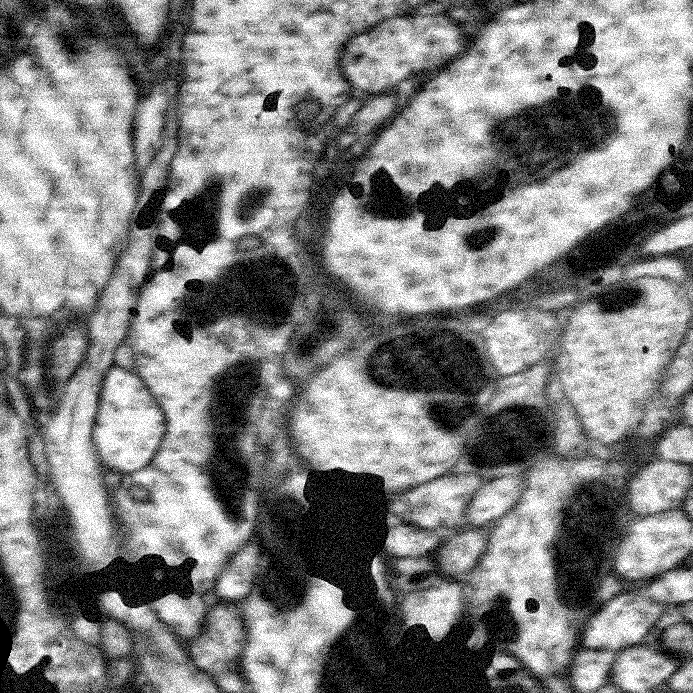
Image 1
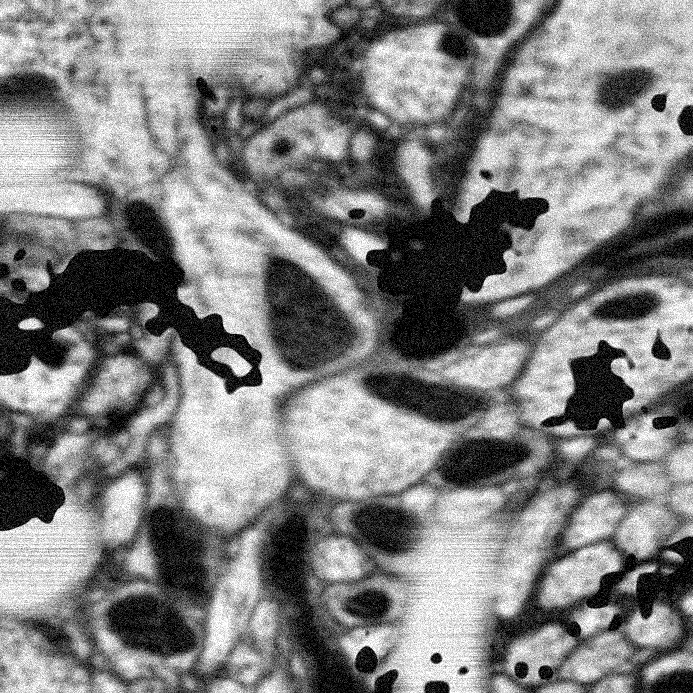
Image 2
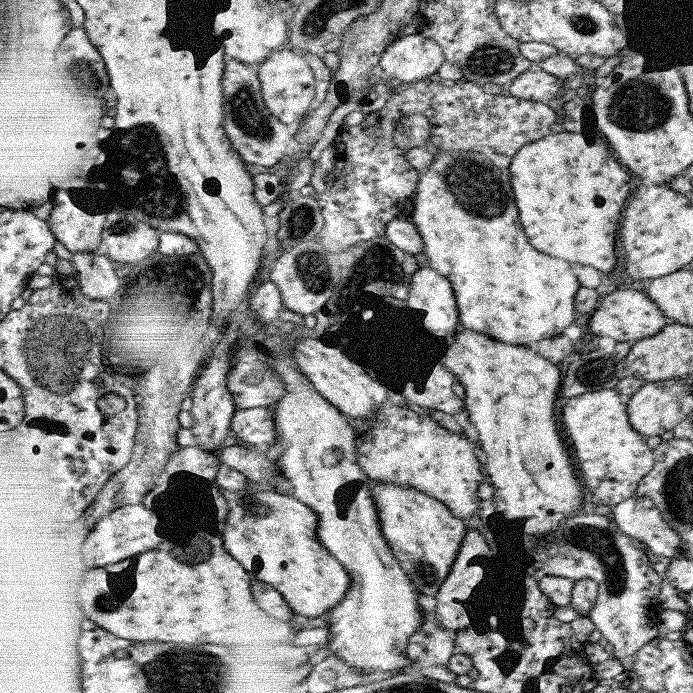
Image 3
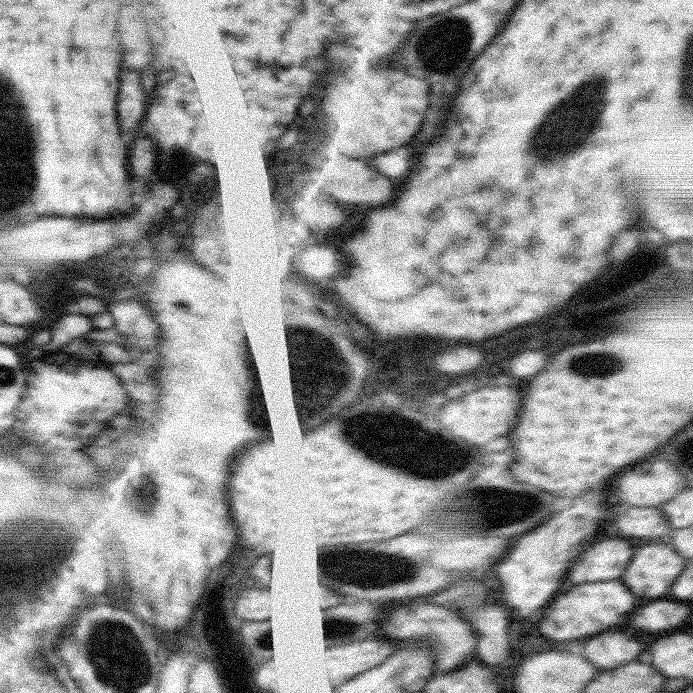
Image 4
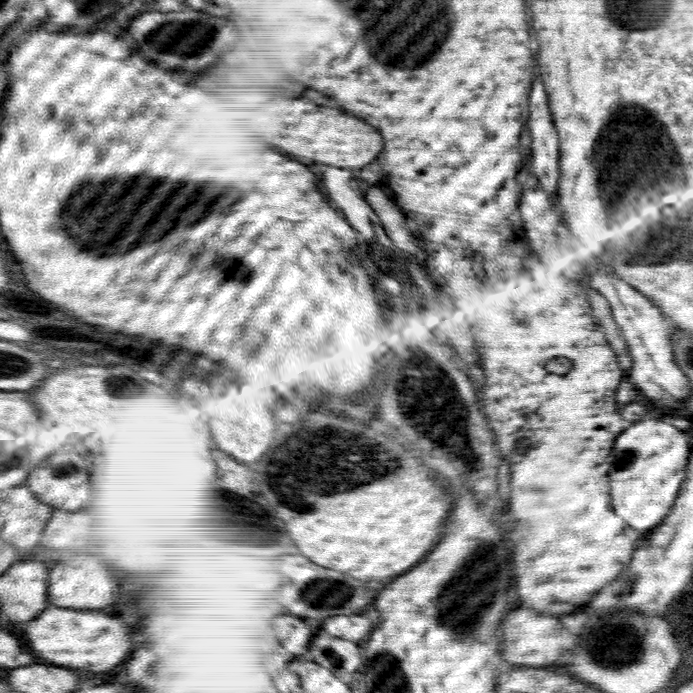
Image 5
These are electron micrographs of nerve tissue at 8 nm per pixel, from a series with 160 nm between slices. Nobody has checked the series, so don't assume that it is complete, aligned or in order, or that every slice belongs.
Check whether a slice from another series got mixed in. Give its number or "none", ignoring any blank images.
3

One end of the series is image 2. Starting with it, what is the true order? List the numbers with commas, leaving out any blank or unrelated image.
2, 4, 5, 1

